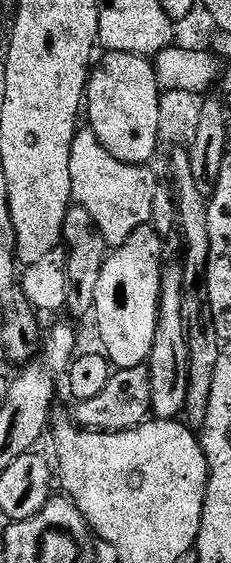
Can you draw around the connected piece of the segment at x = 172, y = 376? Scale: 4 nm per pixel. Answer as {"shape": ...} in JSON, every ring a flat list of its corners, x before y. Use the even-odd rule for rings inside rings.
{"shape":[[165,267,161,271,158,326,154,330,154,346,148,355,146,367,150,374,152,416,157,420,177,419,186,409,188,393,188,334,184,326,183,267]]}

